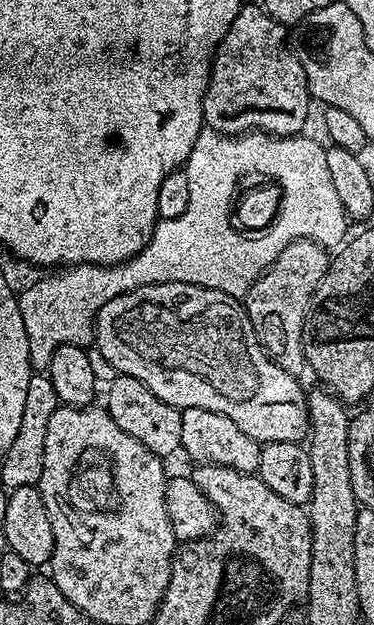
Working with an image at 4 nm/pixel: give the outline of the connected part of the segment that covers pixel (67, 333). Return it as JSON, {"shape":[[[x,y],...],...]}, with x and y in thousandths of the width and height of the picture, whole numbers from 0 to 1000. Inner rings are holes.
{"shape":[[[537,206],[497,261],[508,326],[497,326],[487,346],[420,354],[406,382],[377,406],[313,426],[217,419],[51,466],[88,594],[126,594],[134,570],[144,570],[166,550],[225,554],[225,528],[249,526],[257,501],[294,486],[305,474],[414,451],[495,451],[591,464],[642,480],[717,426],[733,422],[743,403],[789,381],[829,381],[869,397],[906,395],[933,373],[936,350],[914,333],[914,320],[904,320],[904,307],[893,307],[866,243],[869,235],[840,221],[741,221],[735,214],[693,211],[618,221],[580,208]],[[682,282],[733,282],[757,293],[767,309],[757,333],[762,349],[730,354],[727,374],[709,381],[671,381],[663,374],[610,381],[610,334],[626,330],[618,317],[626,294]]]}

